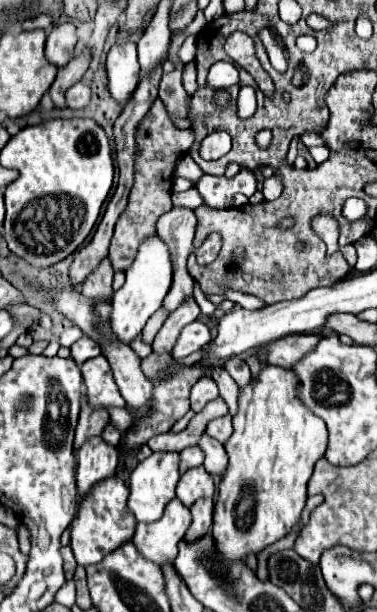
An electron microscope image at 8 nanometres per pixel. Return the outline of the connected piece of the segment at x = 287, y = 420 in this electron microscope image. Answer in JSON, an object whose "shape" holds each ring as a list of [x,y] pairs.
{"shape":[[[264,364],[260,376],[240,390],[240,412],[232,422],[234,432],[224,444],[228,466],[214,504],[212,538],[218,554],[236,562],[282,540],[300,522],[308,480],[316,460],[326,452],[328,430],[298,400],[296,376],[270,364]]]}

